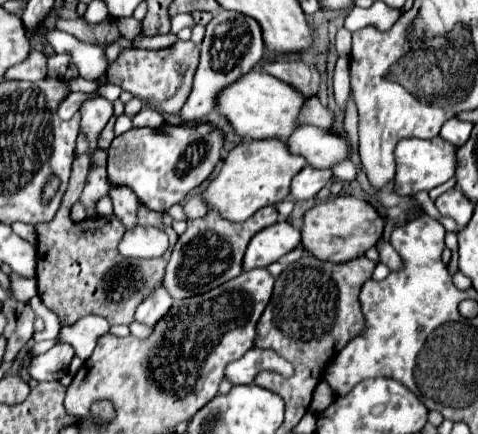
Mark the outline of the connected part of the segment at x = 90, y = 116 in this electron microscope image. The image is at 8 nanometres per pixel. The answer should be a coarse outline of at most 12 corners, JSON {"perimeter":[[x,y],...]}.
{"perimeter":[[101,96],[87,98],[81,108],[81,130],[91,146],[113,116],[113,104]]}

